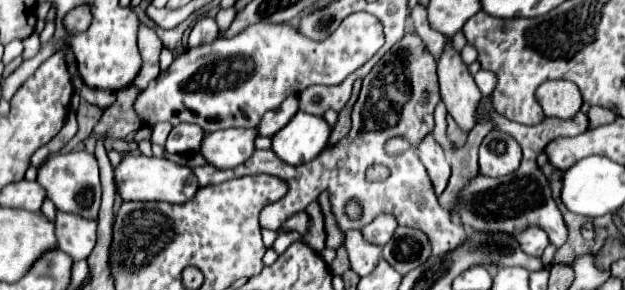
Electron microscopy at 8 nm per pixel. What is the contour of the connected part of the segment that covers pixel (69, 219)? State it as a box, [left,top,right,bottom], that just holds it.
[56,212,96,260]

